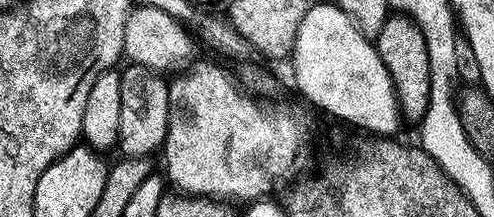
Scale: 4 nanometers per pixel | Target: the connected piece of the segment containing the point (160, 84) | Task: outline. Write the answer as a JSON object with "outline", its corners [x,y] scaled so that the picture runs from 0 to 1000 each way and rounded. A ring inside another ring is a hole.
{"outline":[[[253,300],[245,359],[245,553],[239,567],[241,705],[253,728],[300,728],[322,696],[336,645],[344,553],[344,442],[334,364],[294,304]]]}

